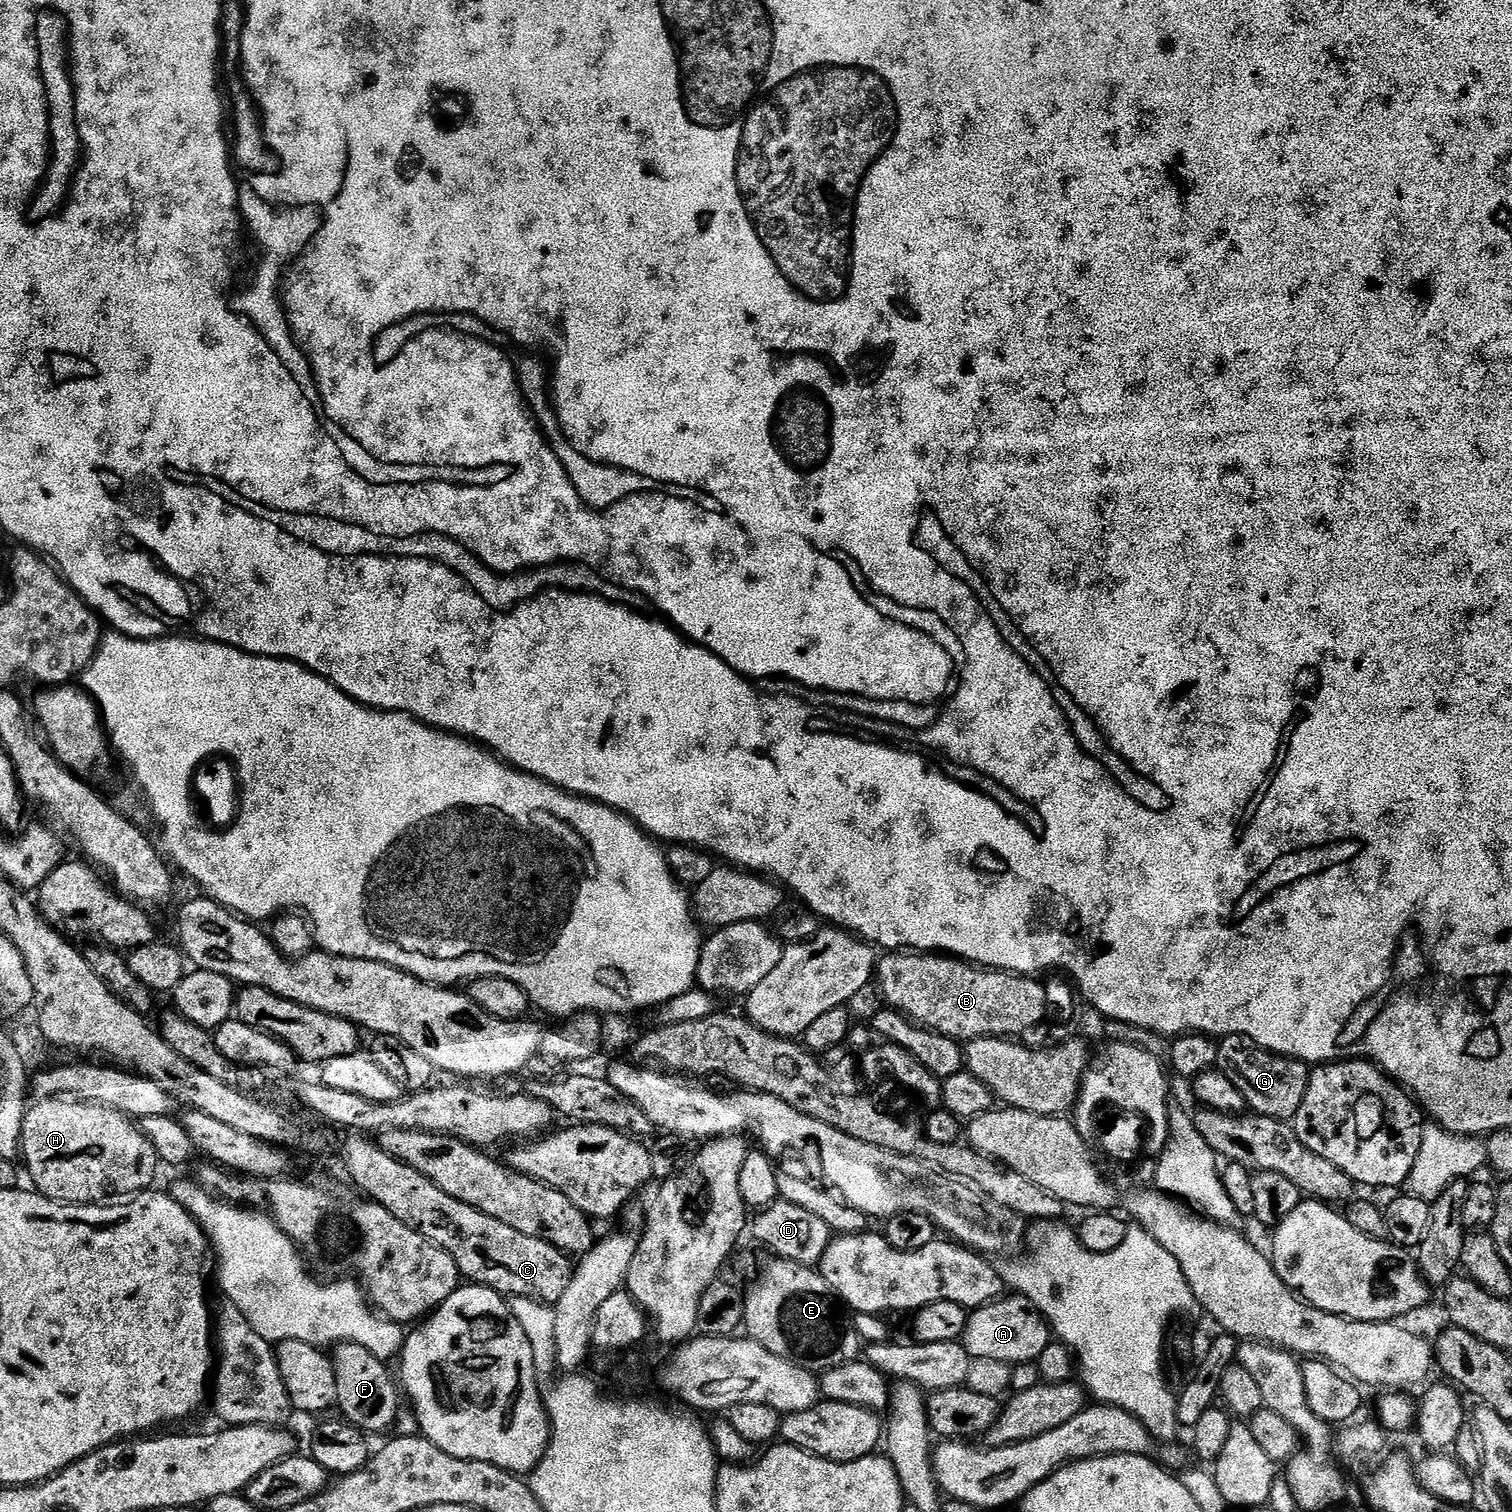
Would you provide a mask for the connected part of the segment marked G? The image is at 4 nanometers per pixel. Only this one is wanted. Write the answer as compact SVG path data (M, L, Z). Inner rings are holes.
M1225 1036L1219 1041L1219 1046L1216 1068L1238 1086L1245 1105L1255 1115L1269 1116L1281 1122L1296 1119L1298 1106L1302 1106L1302 1098L1306 1098L1309 1065L1303 1060L1292 1060L1266 1050L1249 1036Z

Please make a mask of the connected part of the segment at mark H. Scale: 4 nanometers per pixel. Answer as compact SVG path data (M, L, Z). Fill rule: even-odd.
M57 1098L54 1100L40 1100L33 1103L28 1111L24 1113L22 1122L22 1138L20 1139L20 1151L22 1153L23 1167L26 1169L26 1176L32 1179L31 1187L47 1200L56 1200L60 1204L103 1204L115 1201L117 1198L131 1198L145 1190L151 1189L156 1180L156 1167L161 1167L162 1161L150 1142L150 1138L142 1131L139 1123L131 1116L124 1116L123 1113L113 1108L107 1108L101 1104L90 1104L77 1102L71 1098Z

